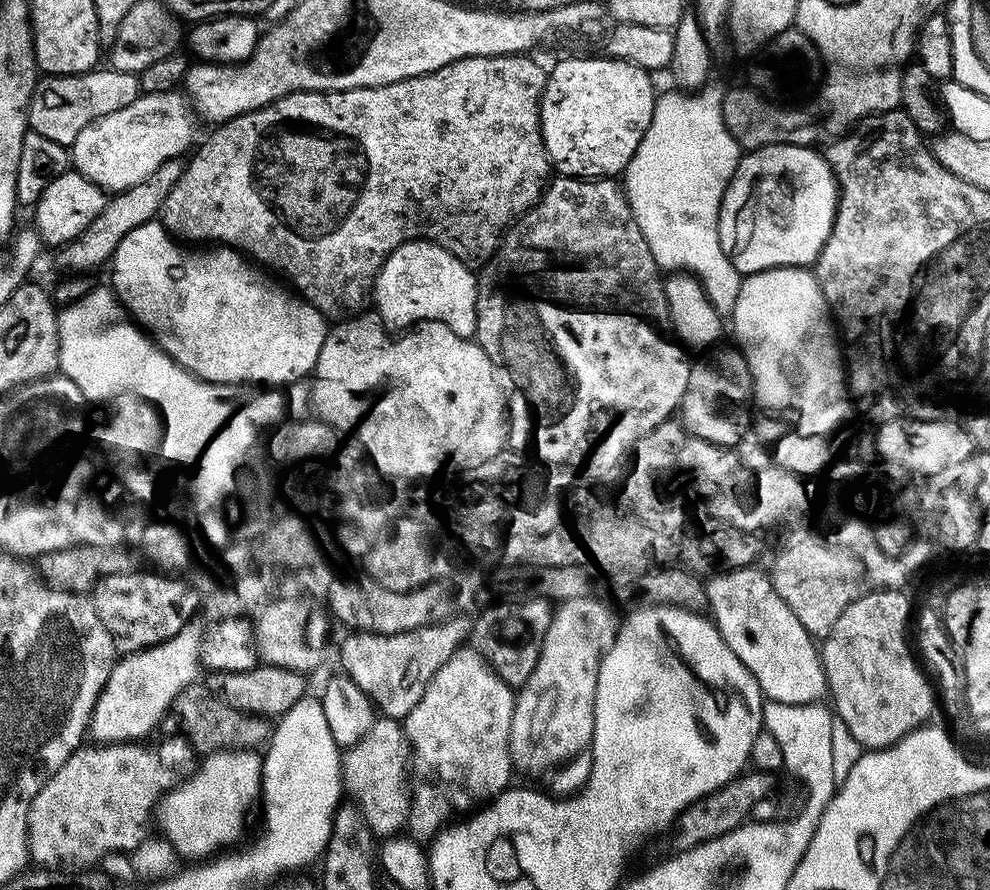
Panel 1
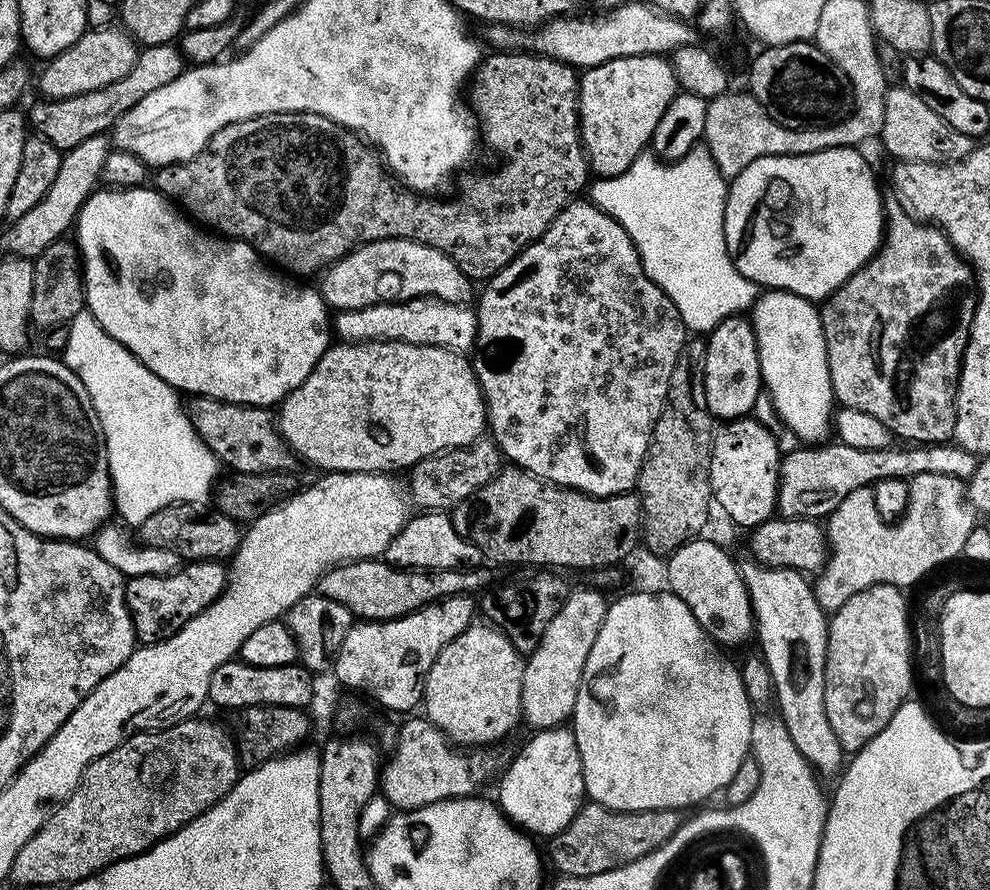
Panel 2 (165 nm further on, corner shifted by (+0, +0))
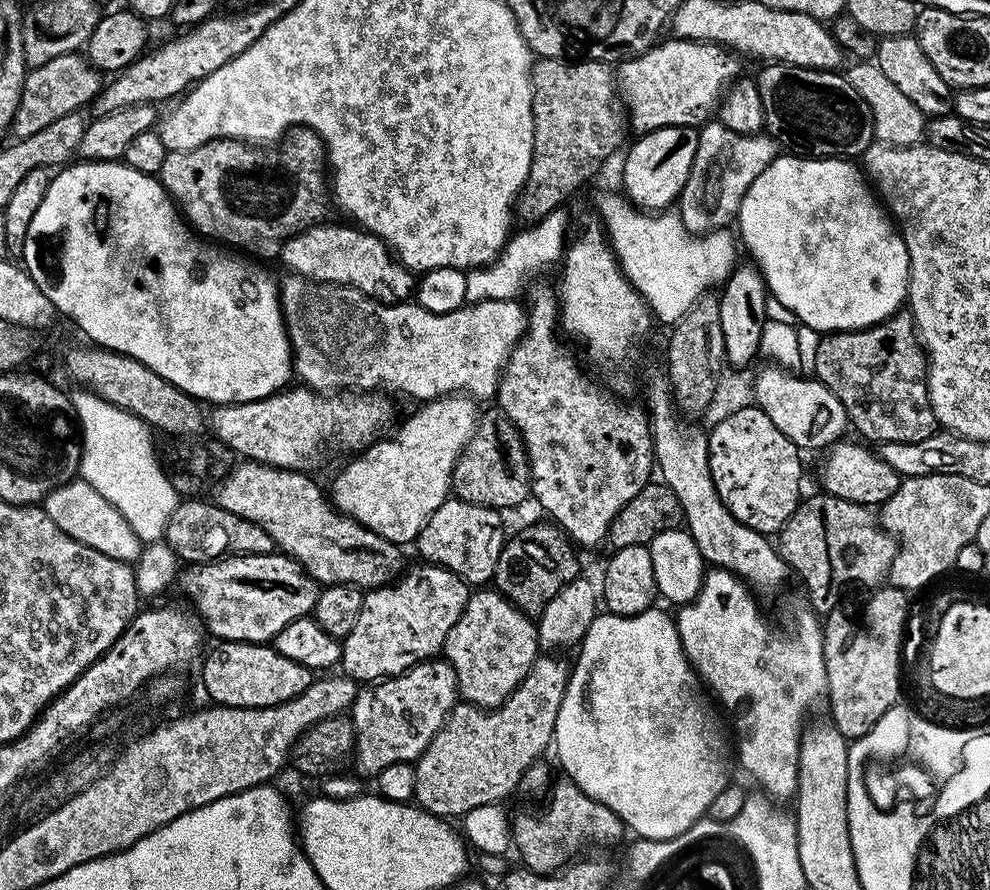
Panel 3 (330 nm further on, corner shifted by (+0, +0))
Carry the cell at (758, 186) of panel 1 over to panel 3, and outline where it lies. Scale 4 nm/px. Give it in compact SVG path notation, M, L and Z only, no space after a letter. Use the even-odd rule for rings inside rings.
M780 154L780 155L777 155L777 158L776 158L776 161L775 161L775 162L773 162L773 164L771 164L771 165L770 165L770 166L766 166L766 170L762 170L762 174L758 174L758 178L754 178L754 182L753 182L753 183L752 183L752 185L751 185L751 186L750 186L750 190L746 190L746 194L745 194L745 195L744 195L744 197L743 197L743 198L742 198L742 206L741 206L741 207L740 207L740 215L739 215L739 217L738 217L738 225L739 225L739 224L740 224L740 236L741 236L741 237L740 237L740 236L739 236L739 239L740 239L740 240L741 240L741 241L742 241L742 244L743 244L743 240L742 240L742 239L744 239L744 244L745 244L745 246L746 246L746 247L748 247L748 252L749 252L749 254L750 254L750 255L752 255L752 256L753 256L753 258L754 258L754 259L756 259L756 260L753 260L753 261L754 261L754 264L755 264L755 267L757 267L757 268L759 268L759 270L760 270L760 275L761 275L761 276L763 276L763 277L764 277L764 283L765 283L765 285L766 285L766 287L767 287L767 289L768 289L768 291L769 291L769 293L770 293L770 296L771 296L771 299L774 299L774 300L777 300L777 301L778 301L778 302L782 302L782 306L786 306L786 310L790 310L790 311L791 311L791 312L792 312L792 313L793 313L793 314L795 314L795 316L796 316L796 319L797 319L797 321L799 321L799 323L800 323L800 324L801 324L801 325L802 325L802 324L803 324L803 323L804 323L804 324L805 324L805 326L806 326L806 327L808 327L808 328L813 328L813 330L814 330L814 331L816 331L816 334L827 334L827 333L830 333L830 332L857 332L857 331L858 331L858 330L859 330L859 328L872 328L872 327L873 327L873 326L875 326L875 325L876 325L876 324L882 324L882 323L884 323L884 321L885 321L885 320L888 320L888 319L890 319L890 317L892 317L892 316L894 316L894 315L896 315L896 313L897 313L897 312L899 312L899 311L901 311L901 309L903 309L903 308L904 308L904 307L905 307L905 304L906 304L906 301L907 301L907 299L908 299L908 251L907 251L907 250L906 250L906 242L905 242L905 241L904 241L904 237L903 237L903 235L902 235L902 233L901 233L901 231L900 231L900 229L899 229L899 227L897 227L897 225L896 225L896 224L895 224L895 223L894 223L894 221L893 221L893 219L892 219L892 217L891 217L891 215L889 215L889 213L888 213L888 212L887 212L887 211L886 211L886 208L885 208L885 205L884 205L884 204L883 204L883 203L881 203L881 201L880 201L880 200L879 200L879 199L878 199L878 196L877 196L877 193L876 193L876 192L875 192L875 191L873 191L873 189L872 189L872 188L871 188L871 187L870 187L870 184L869 184L869 181L868 181L868 180L867 180L867 179L866 179L866 176L865 176L865 173L864 173L864 172L863 172L863 171L861 171L861 169L860 169L860 168L859 168L859 167L857 167L857 165L856 165L856 168L857 168L857 169L856 169L856 168L855 168L855 166L854 166L854 165L852 165L852 164L855 164L855 163L853 163L853 161L852 161L852 160L851 160L851 159L848 159L848 158L809 158L809 157L806 157L806 156L794 156L794 155L791 155L791 154L785 154L785 156L784 156L784 154Z

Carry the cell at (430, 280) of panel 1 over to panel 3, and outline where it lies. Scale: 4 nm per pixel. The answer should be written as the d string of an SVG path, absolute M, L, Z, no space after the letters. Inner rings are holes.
M328 223L315 224L313 228L307 228L304 232L291 236L280 247L279 263L288 264L287 271L289 273L305 276L308 280L315 280L317 284L342 284L384 303L403 303L413 295L416 285L413 273L396 260L393 253L378 237L359 227L349 226L347 223L344 223L345 225Z

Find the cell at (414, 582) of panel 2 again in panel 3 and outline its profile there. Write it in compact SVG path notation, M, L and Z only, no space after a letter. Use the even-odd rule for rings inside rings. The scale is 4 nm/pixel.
M240 462L215 485L214 502L222 510L230 510L230 514L238 514L238 518L246 518L262 526L262 530L270 534L273 545L283 555L299 562L310 574L310 578L314 578L321 586L346 584L367 590L381 588L397 579L406 568L404 556L400 553L403 552L401 545L374 534L366 526L333 507L325 489L323 492L306 473L304 470L276 468L273 464Z

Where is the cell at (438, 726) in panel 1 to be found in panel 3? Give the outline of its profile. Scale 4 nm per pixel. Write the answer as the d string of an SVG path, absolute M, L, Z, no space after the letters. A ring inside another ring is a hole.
M488 586L481 587L469 595L466 610L462 610L462 618L458 618L458 622L454 622L450 629L450 634L446 634L442 656L452 665L459 695L467 703L477 704L480 708L496 708L506 702L508 695L524 681L526 674L532 669L532 663L538 658L536 624L533 617L520 613L502 593Z

